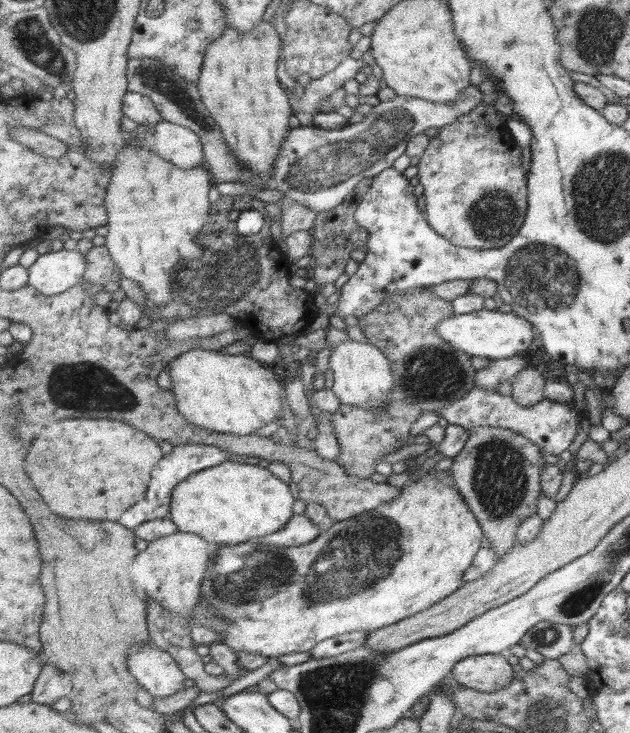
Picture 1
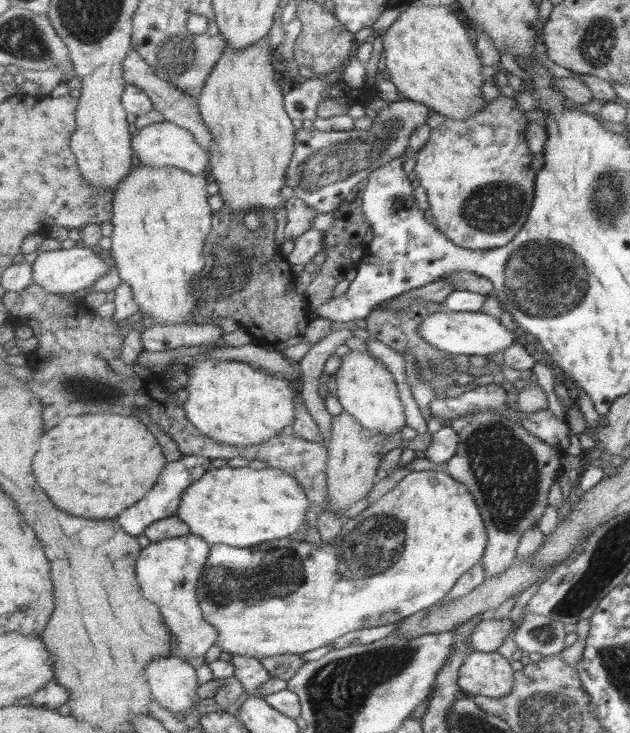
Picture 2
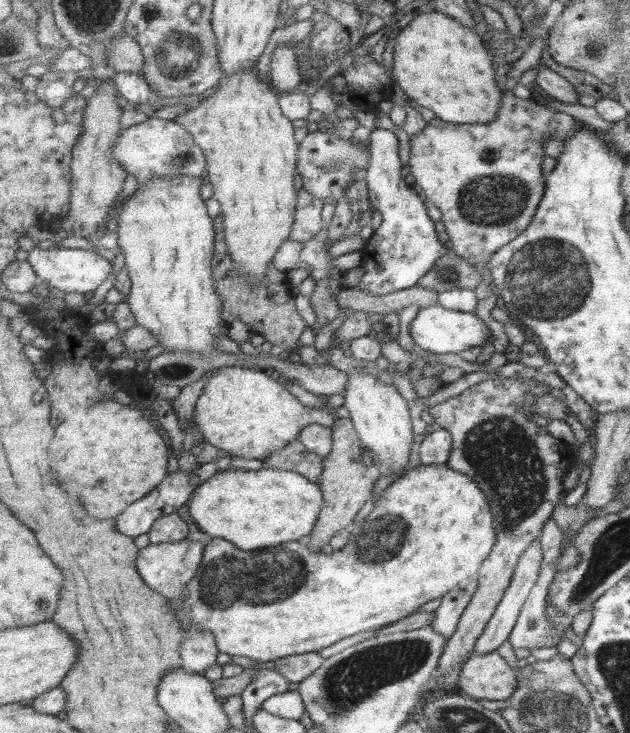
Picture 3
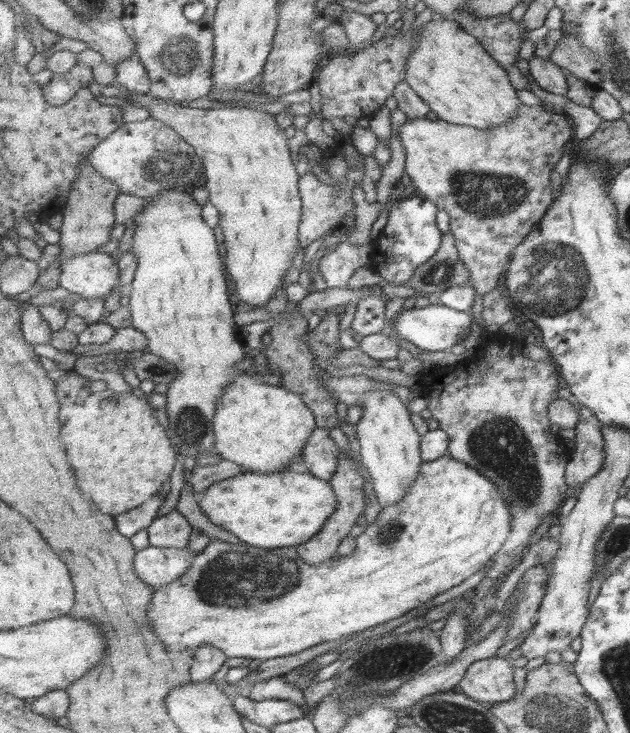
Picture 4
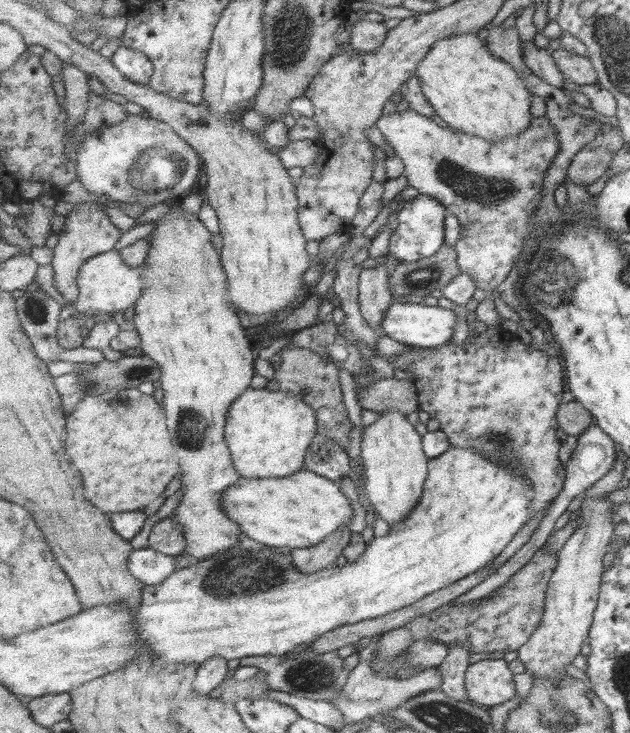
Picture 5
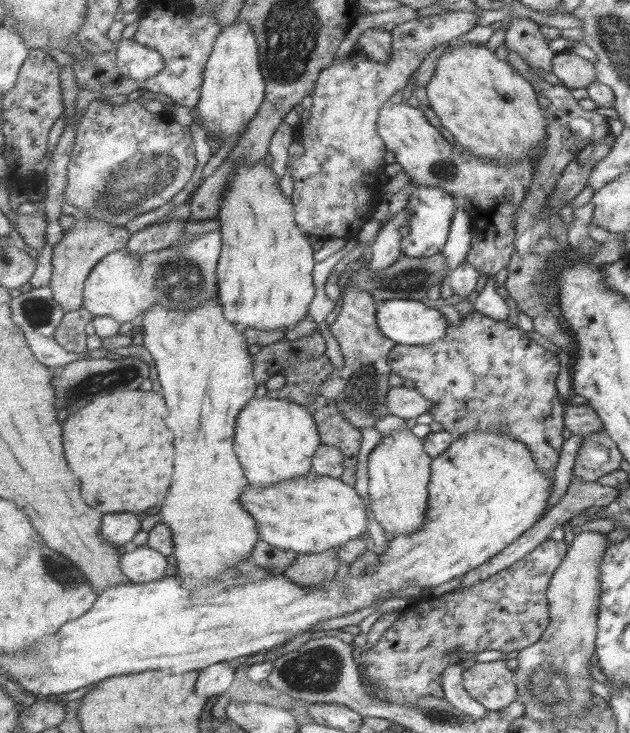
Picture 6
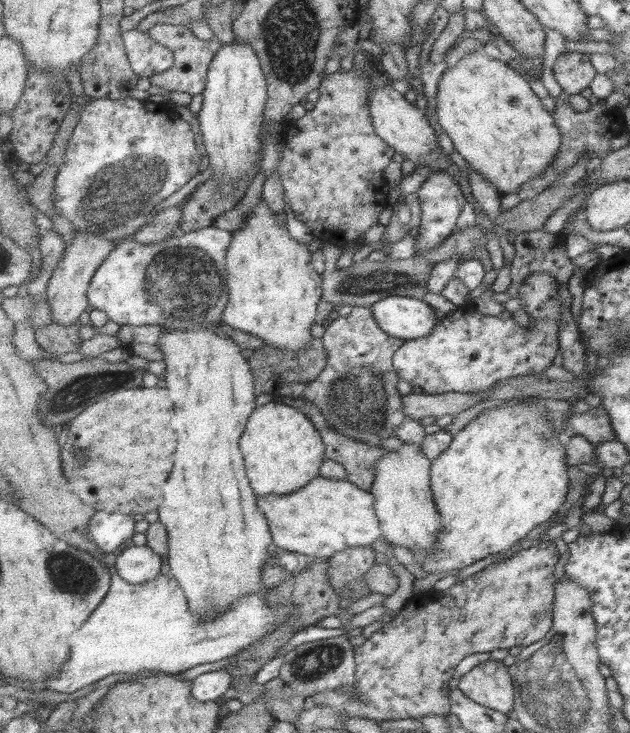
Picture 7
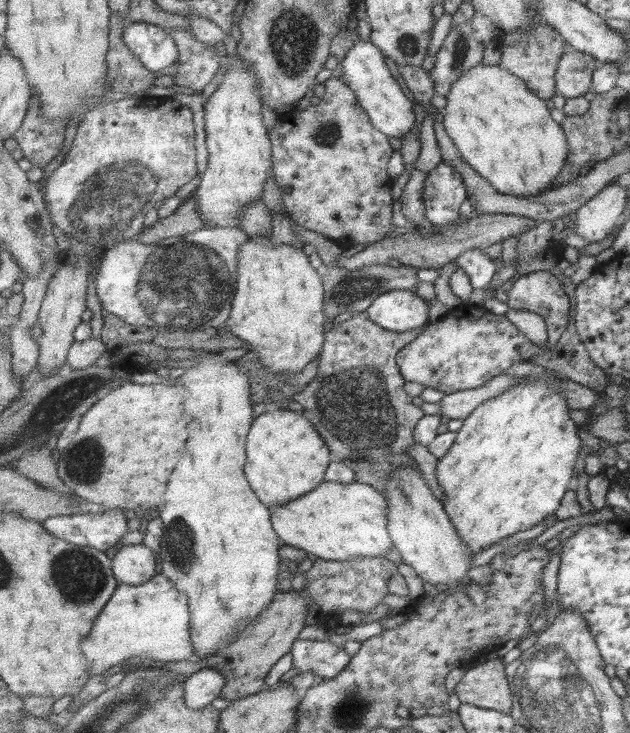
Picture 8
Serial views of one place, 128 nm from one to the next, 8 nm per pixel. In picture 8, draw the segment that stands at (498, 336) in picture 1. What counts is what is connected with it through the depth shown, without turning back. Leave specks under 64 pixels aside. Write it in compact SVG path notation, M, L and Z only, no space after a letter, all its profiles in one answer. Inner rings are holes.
M412 290L385 292L366 311L371 320L395 332L415 331L431 319L429 302Z

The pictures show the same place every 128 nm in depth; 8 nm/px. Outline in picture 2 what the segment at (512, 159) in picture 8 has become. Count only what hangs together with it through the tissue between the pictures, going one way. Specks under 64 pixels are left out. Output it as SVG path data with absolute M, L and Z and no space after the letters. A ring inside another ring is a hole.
M412 1L398 19L384 32L383 52L391 82L406 99L430 106L439 115L449 119L465 120L485 108L489 101L483 97L483 77L479 50L475 48L473 33L459 13L449 10L449 6L419 5Z

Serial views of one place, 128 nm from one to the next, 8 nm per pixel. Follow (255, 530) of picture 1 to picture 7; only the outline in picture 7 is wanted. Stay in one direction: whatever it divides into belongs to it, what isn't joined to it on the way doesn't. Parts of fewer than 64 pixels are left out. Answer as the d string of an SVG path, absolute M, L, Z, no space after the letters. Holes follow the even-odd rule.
M320 475L319 478L313 479L307 486L303 486L303 489L293 494L260 496L259 509L267 517L274 543L277 546L294 553L327 560L335 552L343 552L346 548L370 547L373 542L384 539L375 502L375 496L371 492L359 488L359 485L353 484L350 480L329 479Z

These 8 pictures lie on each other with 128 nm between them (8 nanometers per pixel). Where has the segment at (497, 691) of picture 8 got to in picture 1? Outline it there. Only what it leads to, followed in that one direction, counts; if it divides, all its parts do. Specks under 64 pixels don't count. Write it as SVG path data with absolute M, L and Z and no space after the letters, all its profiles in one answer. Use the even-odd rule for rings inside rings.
M506 654L475 655L455 665L452 680L455 684L477 689L479 692L495 692L512 683L515 672L507 662Z

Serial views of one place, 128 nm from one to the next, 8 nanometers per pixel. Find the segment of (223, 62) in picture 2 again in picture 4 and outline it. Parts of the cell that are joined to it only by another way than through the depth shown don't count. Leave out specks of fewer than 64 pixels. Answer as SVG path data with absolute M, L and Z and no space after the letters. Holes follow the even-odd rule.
M105 62L94 66L93 73L94 80L100 86L110 85L112 87L115 87L124 96L131 98L135 104L138 103L138 106L148 108L153 118L163 121L165 124L171 125L171 128L174 128L189 144L192 144L195 150L197 150L198 155L202 157L204 162L204 173L207 178L205 188L209 192L208 200L211 201L219 209L220 212L219 225L222 229L223 235L225 236L228 250L226 266L227 270L229 270L229 274L234 280L232 288L235 289L237 294L243 300L246 300L249 304L255 305L256 307L265 306L265 304L267 304L273 298L273 295L276 293L276 290L279 287L285 288L288 284L285 282L285 274L287 274L287 270L293 266L293 258L295 258L295 254L301 250L299 240L300 224L302 223L302 196L300 195L300 176L297 174L297 168L295 168L296 163L293 161L293 158L291 158L291 150L289 150L289 142L287 142L288 138L285 137L284 130L276 119L277 116L269 112L246 107L245 103L242 101L223 103L222 105L213 106L208 109L194 109L191 107L180 107L173 100L165 101L165 99L161 97L153 97L151 94L143 95L143 93L131 93L131 91L127 91L127 89L123 89L123 87L119 85L119 81L117 80L116 67Z

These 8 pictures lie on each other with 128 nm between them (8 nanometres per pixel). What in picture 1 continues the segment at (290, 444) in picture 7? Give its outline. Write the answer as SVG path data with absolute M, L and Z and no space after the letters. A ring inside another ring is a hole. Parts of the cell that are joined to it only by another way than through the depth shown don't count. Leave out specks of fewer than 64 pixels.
M196 348L181 354L168 366L172 391L176 396L179 412L188 421L205 430L221 433L235 433L237 436L251 436L258 428L268 422L275 422L283 416L283 396L286 396L285 384L277 380L277 371L248 354L221 354L218 351Z

